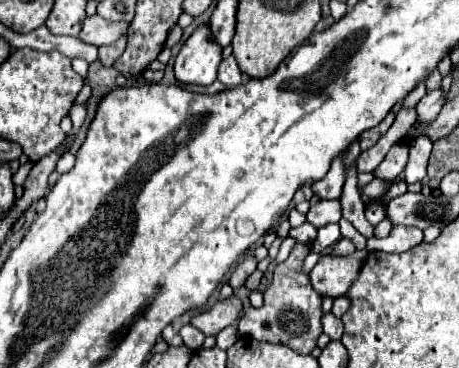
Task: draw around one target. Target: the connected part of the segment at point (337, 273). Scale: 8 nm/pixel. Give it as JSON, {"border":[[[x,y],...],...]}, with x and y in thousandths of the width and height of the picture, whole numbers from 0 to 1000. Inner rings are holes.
{"border":[[[778,679],[765,696],[704,696],[678,734],[673,755],[682,783],[699,804],[747,804],[760,788],[760,772],[773,761],[778,734],[786,728],[800,679]]]}

